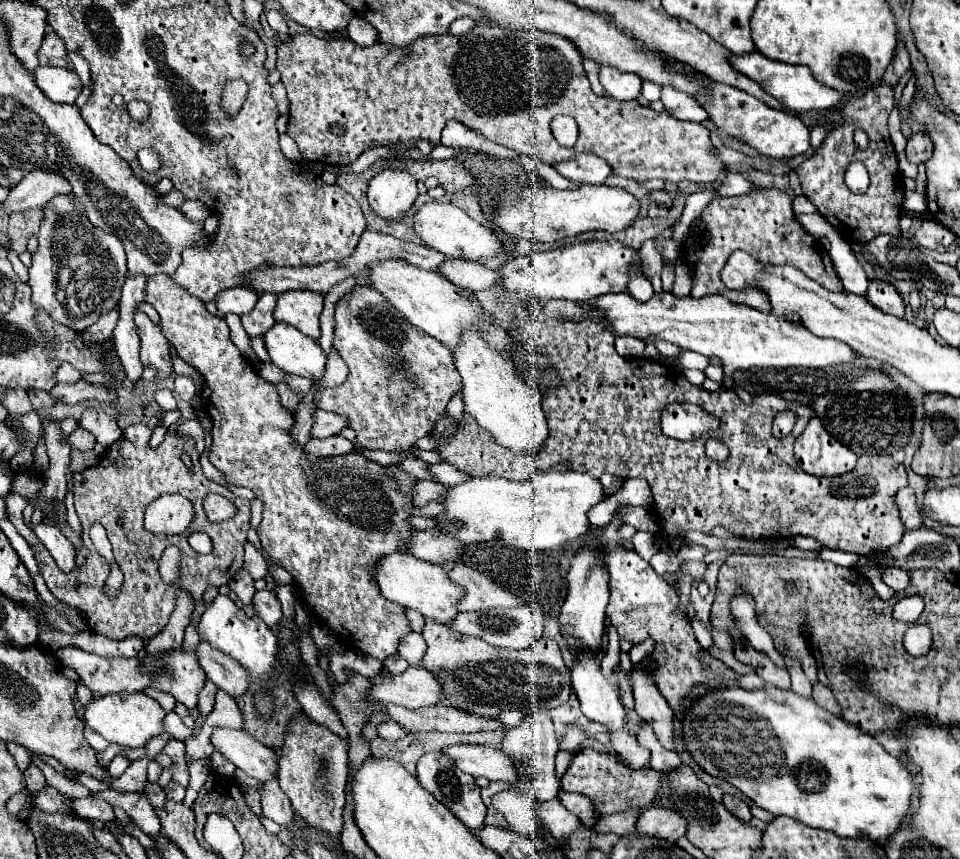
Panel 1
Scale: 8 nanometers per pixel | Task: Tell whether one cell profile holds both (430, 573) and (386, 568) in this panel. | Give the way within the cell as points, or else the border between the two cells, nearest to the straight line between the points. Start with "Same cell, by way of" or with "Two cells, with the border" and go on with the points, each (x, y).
Same cell, by way of (408, 569)

